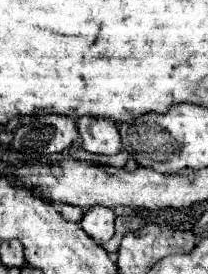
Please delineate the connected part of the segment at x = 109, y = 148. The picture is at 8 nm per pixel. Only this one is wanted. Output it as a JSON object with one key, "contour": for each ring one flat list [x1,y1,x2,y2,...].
{"contour":[[81,117,77,121,79,135,83,139,83,149,99,155,115,155,119,153,119,129,113,119,95,119]]}

